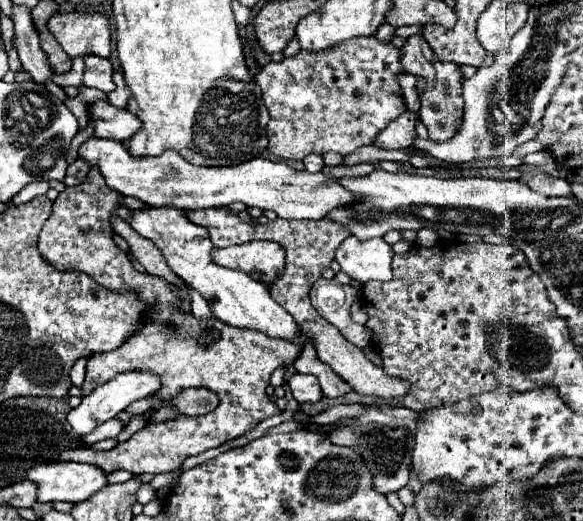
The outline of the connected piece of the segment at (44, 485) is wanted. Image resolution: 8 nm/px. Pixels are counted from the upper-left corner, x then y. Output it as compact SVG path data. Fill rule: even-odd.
M62 461L62 463L46 463L46 465L36 465L28 469L26 479L38 483L38 501L70 501L70 503L80 503L100 489L108 485L106 475L98 465L86 465L86 463L74 463L74 461Z

